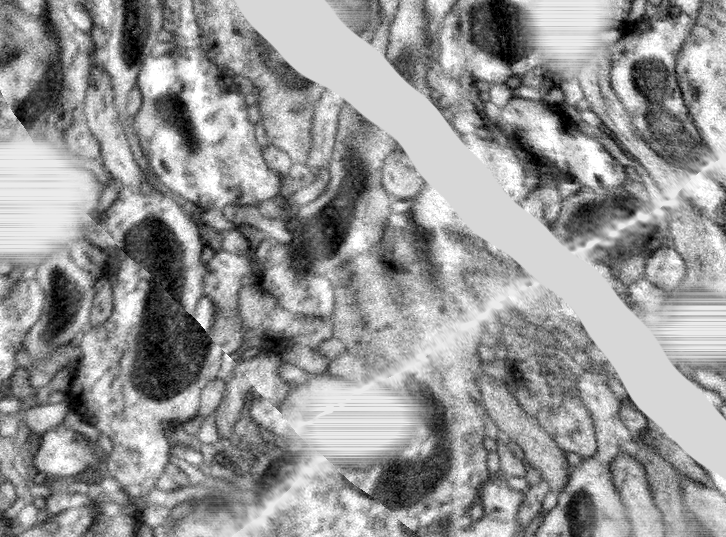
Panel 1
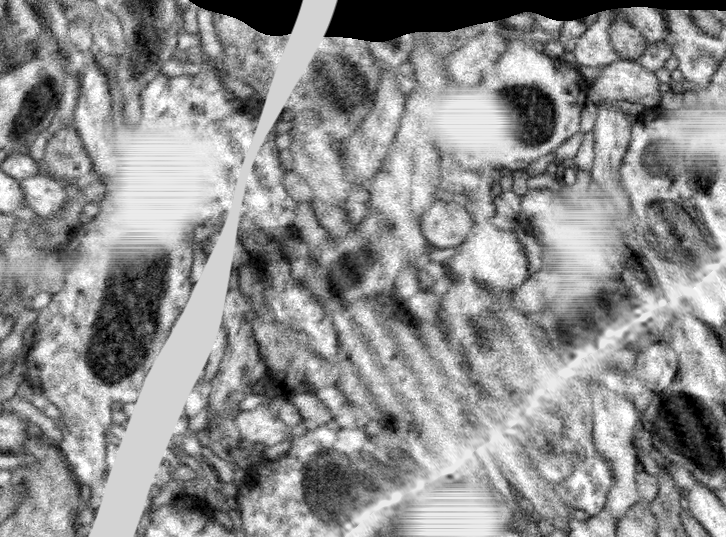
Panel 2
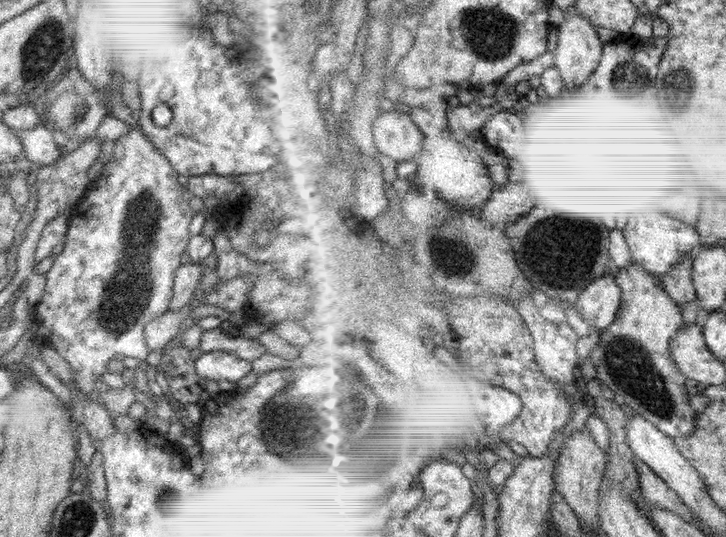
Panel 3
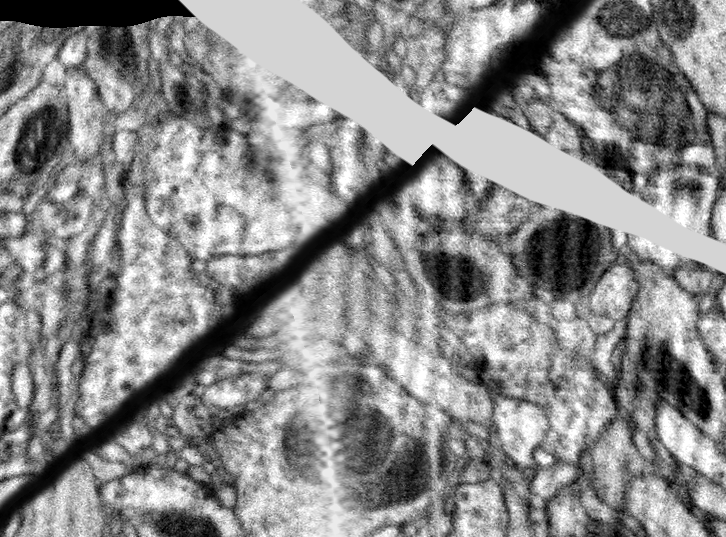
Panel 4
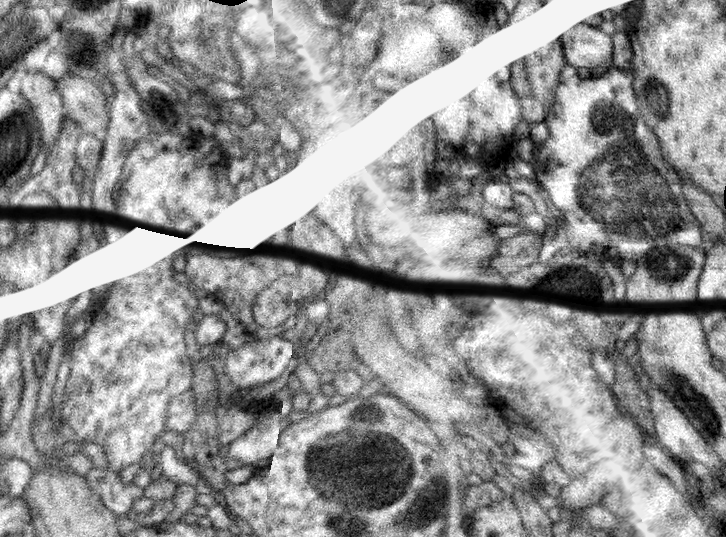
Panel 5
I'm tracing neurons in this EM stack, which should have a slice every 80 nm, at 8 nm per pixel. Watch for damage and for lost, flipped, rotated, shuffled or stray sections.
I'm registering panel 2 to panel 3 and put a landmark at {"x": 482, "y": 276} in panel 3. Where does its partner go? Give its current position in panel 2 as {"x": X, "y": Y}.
{"x": 516, "y": 355}

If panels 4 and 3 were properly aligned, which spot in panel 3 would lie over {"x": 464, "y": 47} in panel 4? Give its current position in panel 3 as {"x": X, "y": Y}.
{"x": 441, "y": 9}

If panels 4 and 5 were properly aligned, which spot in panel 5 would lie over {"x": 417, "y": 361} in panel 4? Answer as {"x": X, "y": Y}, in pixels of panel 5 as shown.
{"x": 428, "y": 384}

